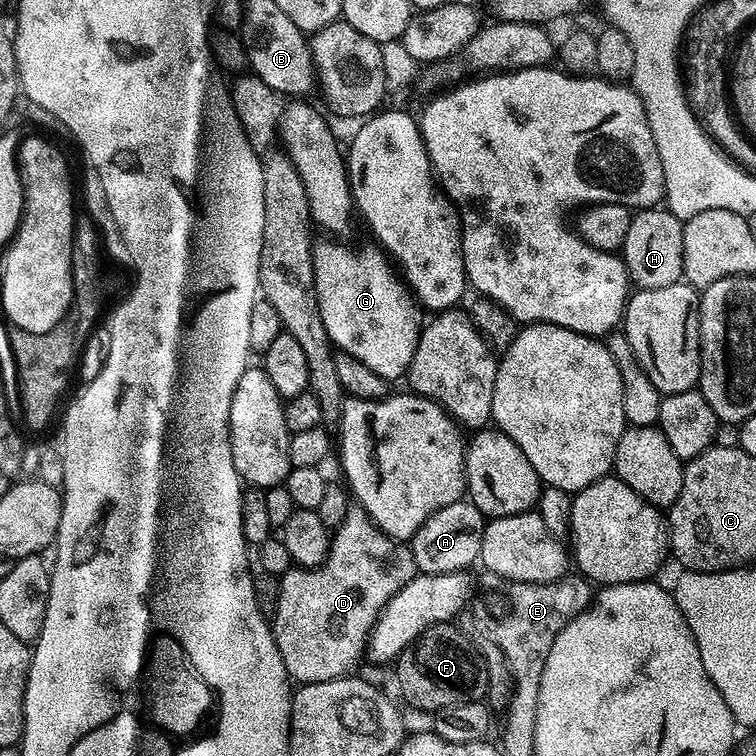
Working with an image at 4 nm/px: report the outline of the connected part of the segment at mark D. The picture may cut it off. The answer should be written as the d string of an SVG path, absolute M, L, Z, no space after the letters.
M356 506L351 509L348 518L345 519L344 524L335 529L332 536L332 549L328 552L328 557L316 568L301 568L293 566L280 577L280 593L278 594L278 602L274 606L276 617L271 617L270 623L272 626L272 633L276 639L278 650L282 654L282 662L286 666L288 675L292 677L297 685L313 684L314 682L330 682L336 680L340 676L349 675L353 671L352 668L360 660L360 655L363 657L366 652L366 645L369 636L372 634L372 627L376 625L376 619L380 616L380 611L385 608L390 602L390 598L394 598L402 590L402 586L406 586L418 574L416 563L414 562L414 554L411 547L407 543L399 540L392 540L385 534L384 531L372 522L364 513L364 509Z

